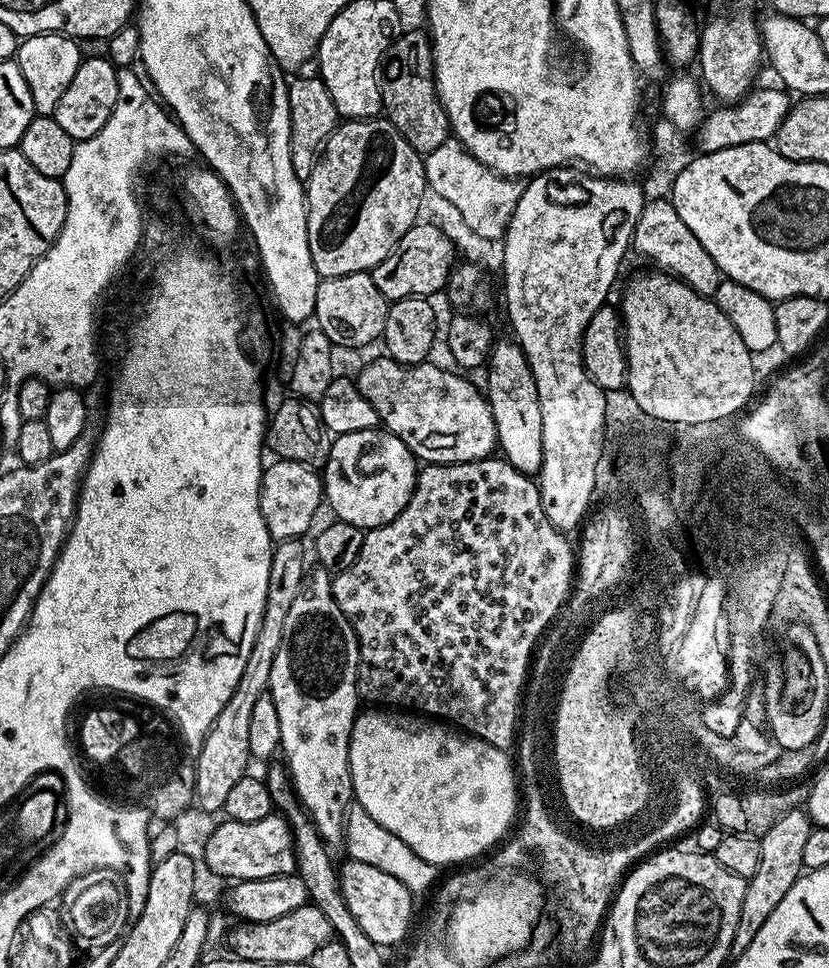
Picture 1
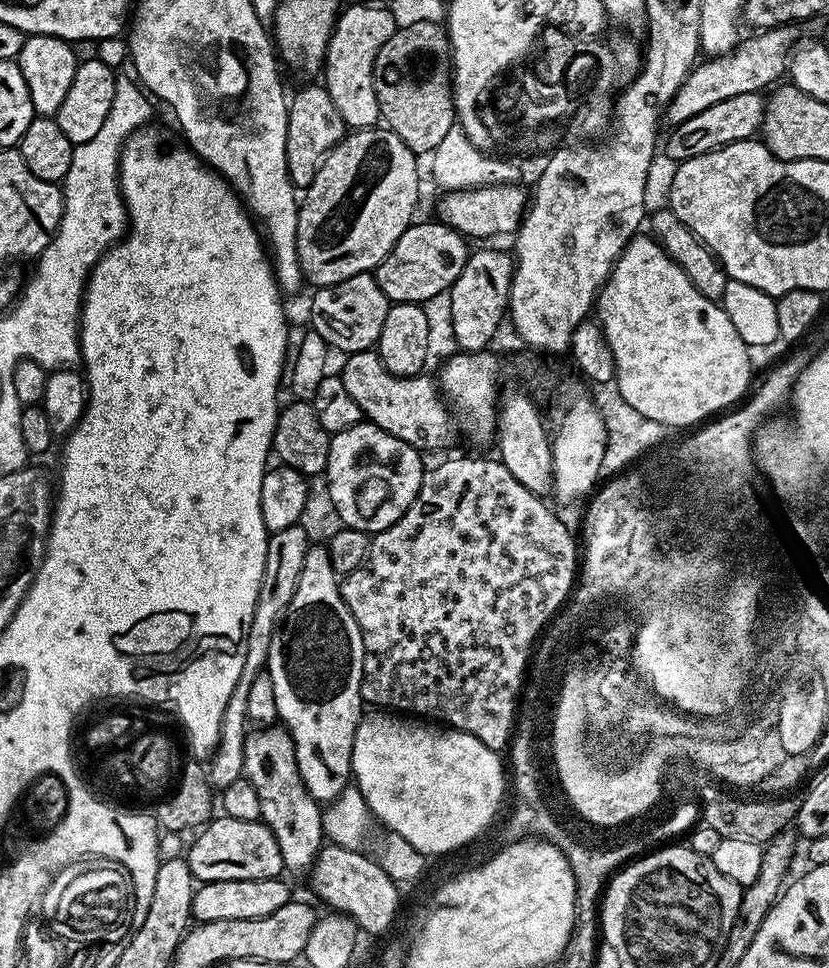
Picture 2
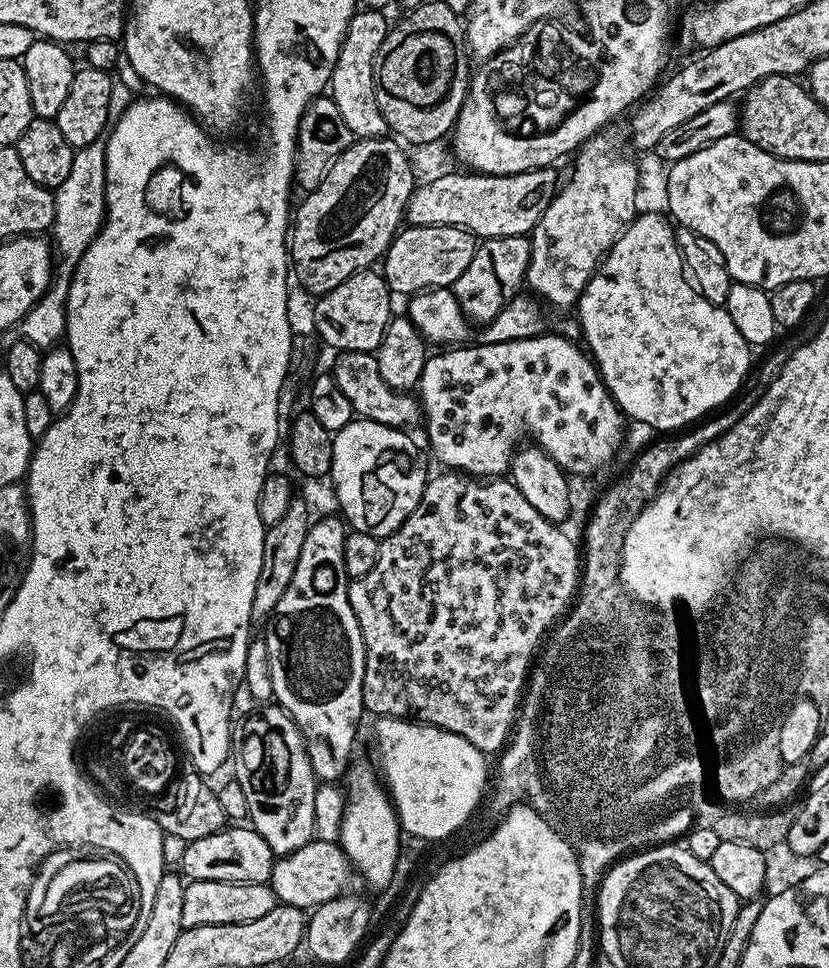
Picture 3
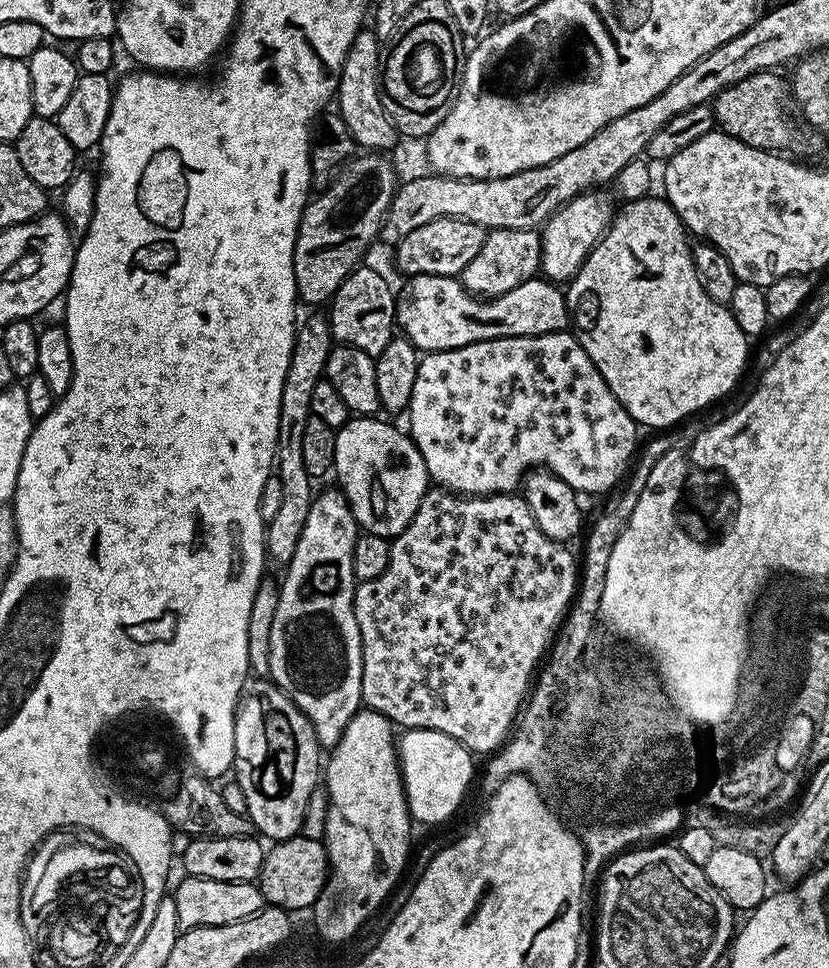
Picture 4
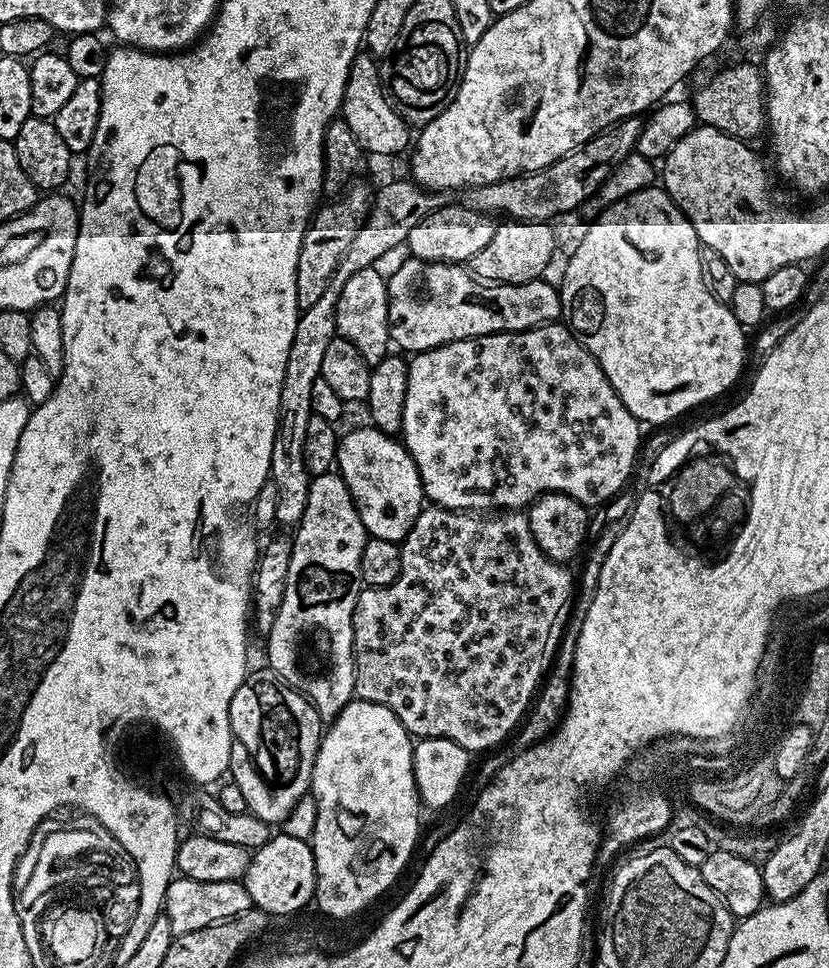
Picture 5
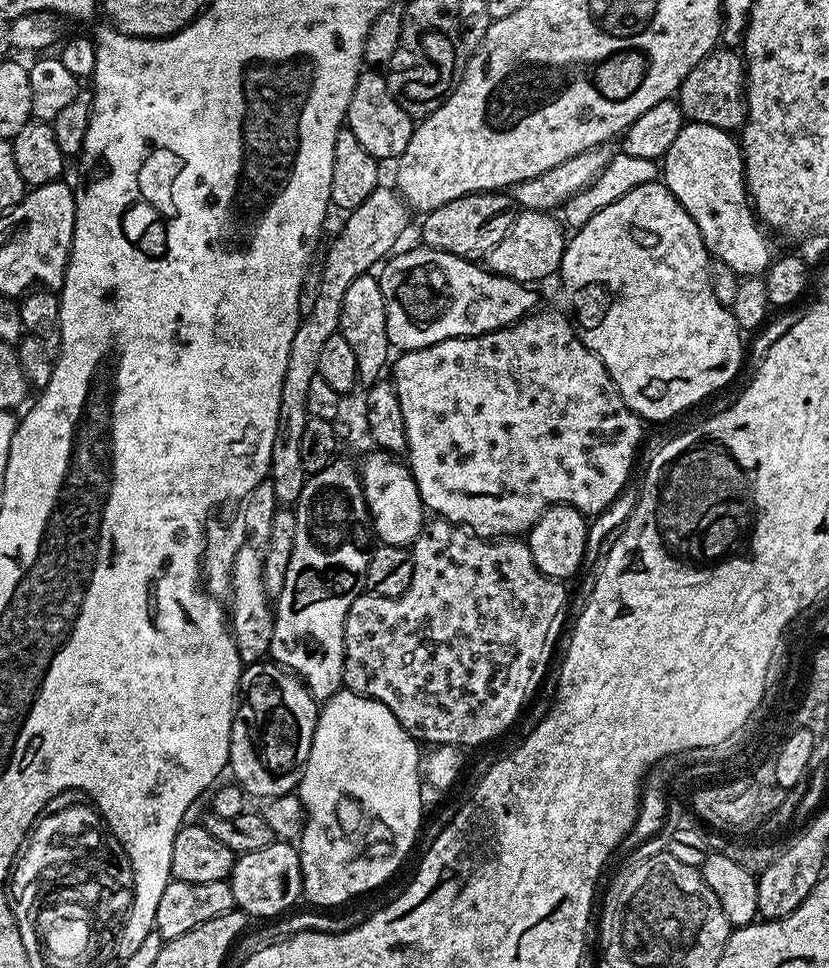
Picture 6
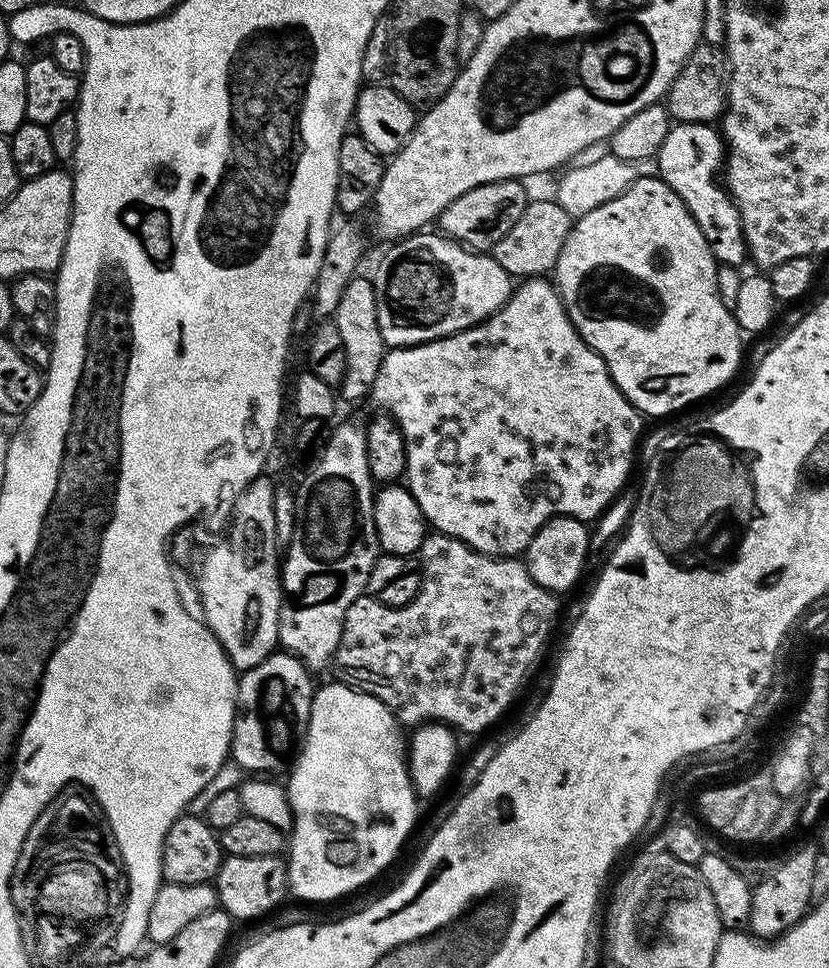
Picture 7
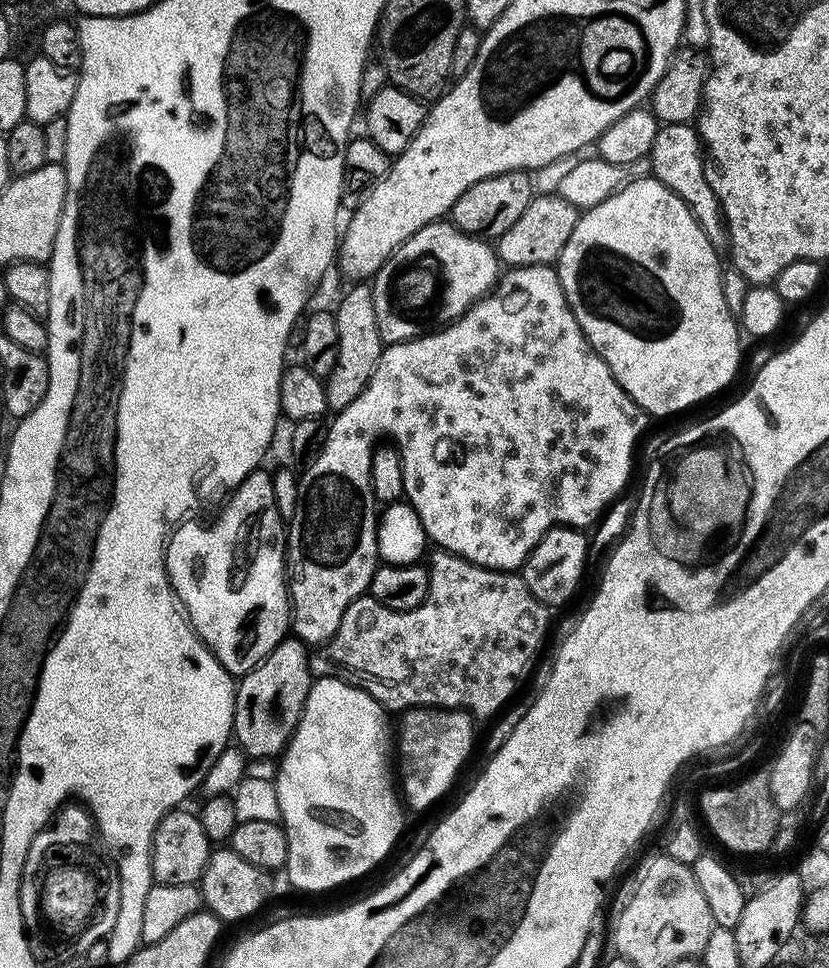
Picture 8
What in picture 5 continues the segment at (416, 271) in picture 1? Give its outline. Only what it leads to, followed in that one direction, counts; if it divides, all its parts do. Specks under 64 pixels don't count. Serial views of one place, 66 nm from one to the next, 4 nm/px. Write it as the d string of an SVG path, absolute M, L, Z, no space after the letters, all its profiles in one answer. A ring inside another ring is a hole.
M467 203L448 204L438 206L430 213L424 216L422 222L418 222L418 226L414 226L414 230L410 230L406 241L407 255L414 260L425 260L426 262L438 262L439 264L464 264L470 262L474 258L474 254L478 254L478 250L483 250L490 238L494 238L498 220L495 215L482 212L479 208L469 208Z

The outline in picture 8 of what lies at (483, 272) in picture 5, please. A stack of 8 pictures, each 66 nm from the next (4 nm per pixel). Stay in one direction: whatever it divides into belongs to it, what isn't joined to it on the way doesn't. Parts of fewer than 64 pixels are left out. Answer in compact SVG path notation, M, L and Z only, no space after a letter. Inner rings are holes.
M557 194L533 195L530 206L522 210L518 222L506 230L495 241L496 258L501 265L508 268L522 266L538 266L539 264L555 265L562 254L562 246L566 246L566 238L574 234L574 226L578 219L578 209Z

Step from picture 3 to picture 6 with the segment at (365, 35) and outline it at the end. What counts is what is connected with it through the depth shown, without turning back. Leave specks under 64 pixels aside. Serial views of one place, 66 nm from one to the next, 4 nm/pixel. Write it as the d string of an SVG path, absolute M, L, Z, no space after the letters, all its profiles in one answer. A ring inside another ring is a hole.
M376 70L361 71L356 80L354 90L350 94L350 106L346 117L346 127L362 142L362 147L370 150L374 159L381 162L387 160L395 161L410 146L412 129L414 127L413 117L398 106L398 102L390 94L387 79Z

